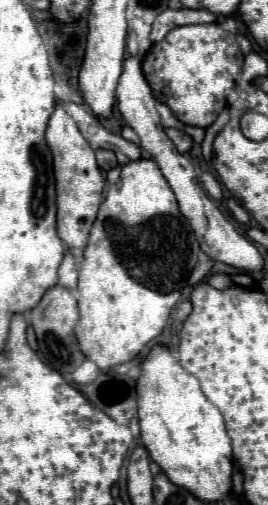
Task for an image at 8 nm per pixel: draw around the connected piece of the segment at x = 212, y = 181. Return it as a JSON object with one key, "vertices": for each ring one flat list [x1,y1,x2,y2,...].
{"vertices":[[204,172,204,174,202,174,202,184,204,184,204,188,208,190,208,194,210,194,214,200,220,200,220,198,222,198,222,186,220,186,220,182,218,182,210,172]]}

